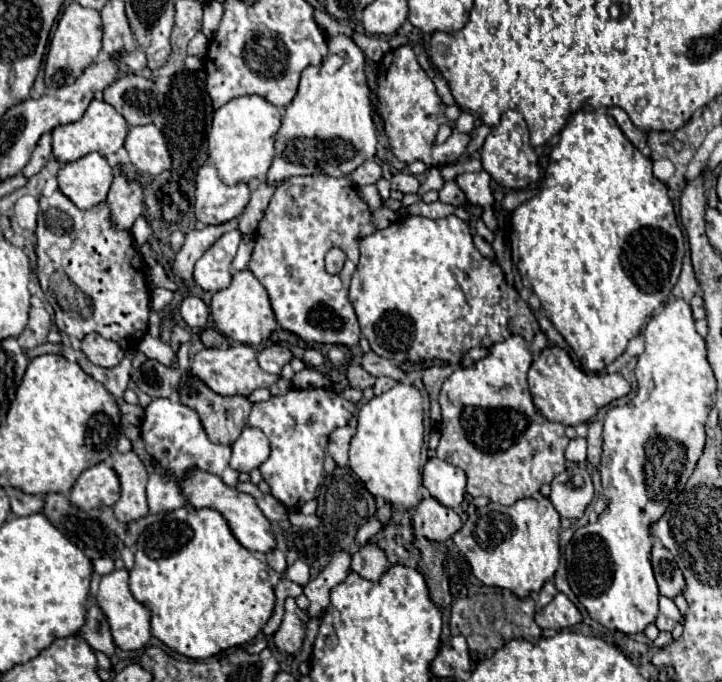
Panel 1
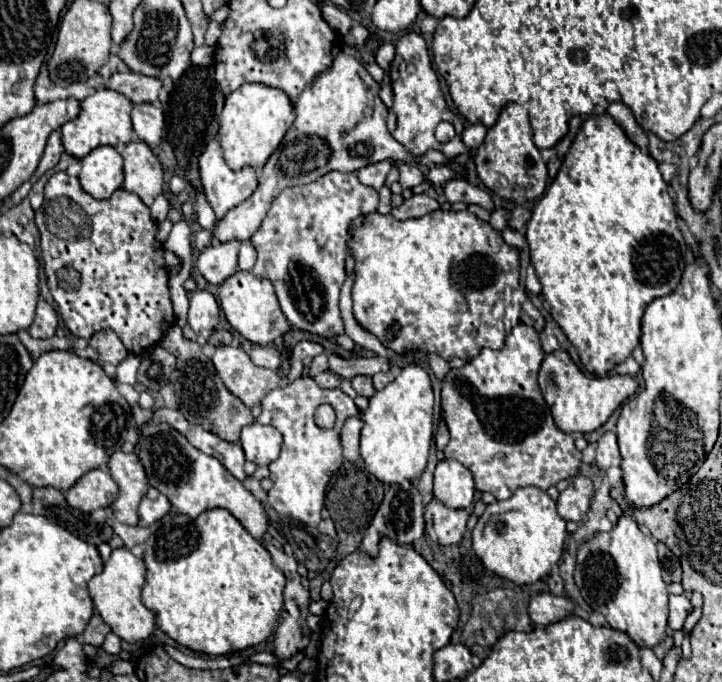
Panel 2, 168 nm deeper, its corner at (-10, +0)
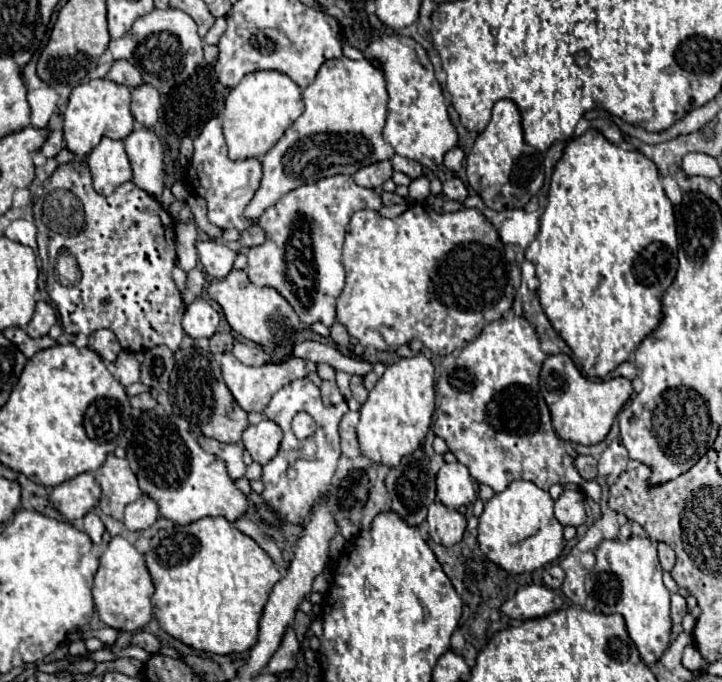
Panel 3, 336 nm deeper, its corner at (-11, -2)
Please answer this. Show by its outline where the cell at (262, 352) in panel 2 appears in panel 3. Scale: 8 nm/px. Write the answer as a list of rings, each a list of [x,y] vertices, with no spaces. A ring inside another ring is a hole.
[[[237,342],[233,346],[233,354],[245,366],[263,366],[271,362],[271,356],[259,344],[251,344],[251,342]]]

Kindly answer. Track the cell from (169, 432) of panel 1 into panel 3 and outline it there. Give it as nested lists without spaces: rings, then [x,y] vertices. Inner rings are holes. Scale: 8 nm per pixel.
[[[197,434],[197,442],[201,444],[203,450],[207,450],[209,454],[219,456],[227,464],[229,476],[233,480],[239,480],[239,478],[245,476],[247,466],[243,464],[243,448],[239,444],[223,444],[223,442],[217,442],[217,440],[207,438],[203,434]]]

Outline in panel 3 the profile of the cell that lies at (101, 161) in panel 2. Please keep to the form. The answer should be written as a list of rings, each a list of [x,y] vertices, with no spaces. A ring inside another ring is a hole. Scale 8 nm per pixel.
[[[103,138],[89,154],[87,164],[93,176],[93,188],[103,196],[113,194],[117,186],[131,180],[131,164],[121,140]]]

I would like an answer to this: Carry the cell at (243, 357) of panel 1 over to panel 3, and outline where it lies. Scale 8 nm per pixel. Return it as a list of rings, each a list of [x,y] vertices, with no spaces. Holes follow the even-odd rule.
[[[223,354],[221,356],[221,372],[223,372],[223,380],[227,384],[227,388],[231,390],[233,398],[237,400],[237,404],[245,410],[245,412],[263,412],[263,408],[267,406],[271,394],[275,394],[275,390],[283,388],[285,384],[297,380],[297,378],[305,378],[311,370],[315,370],[315,364],[311,360],[305,358],[289,358],[287,362],[281,364],[267,364],[267,366],[245,366],[241,364],[233,354]]]

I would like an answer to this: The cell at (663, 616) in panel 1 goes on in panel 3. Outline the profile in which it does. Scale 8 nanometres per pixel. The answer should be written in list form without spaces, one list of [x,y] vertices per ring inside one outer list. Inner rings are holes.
[[[671,594],[671,620],[673,620],[673,624],[681,624],[687,612],[689,610],[687,610],[685,598],[679,594]]]

